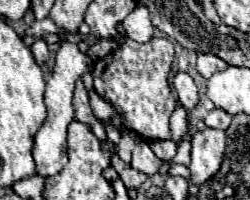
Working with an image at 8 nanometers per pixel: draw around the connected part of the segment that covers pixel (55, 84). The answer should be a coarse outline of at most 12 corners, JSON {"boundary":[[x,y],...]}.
{"boundary":[[61,42],[47,80],[47,120],[35,134],[35,174],[67,164],[67,126],[79,76],[93,60]]}

